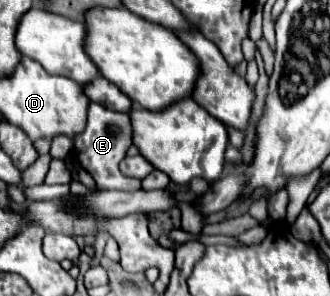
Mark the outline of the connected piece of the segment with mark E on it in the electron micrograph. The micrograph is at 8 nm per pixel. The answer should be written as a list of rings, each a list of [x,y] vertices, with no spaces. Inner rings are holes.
[[[90,103],[88,107],[88,125],[84,129],[84,133],[80,133],[74,139],[74,153],[80,161],[80,165],[92,173],[96,185],[100,189],[122,189],[122,191],[130,191],[130,189],[140,189],[140,181],[138,179],[130,179],[124,177],[118,169],[118,163],[124,159],[128,147],[132,145],[130,139],[130,117],[128,113],[120,113],[120,111],[112,111],[102,107],[100,103]]]

